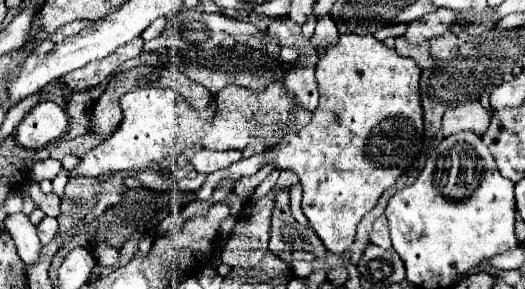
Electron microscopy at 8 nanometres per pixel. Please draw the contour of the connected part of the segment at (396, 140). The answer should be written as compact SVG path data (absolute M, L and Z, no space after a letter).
M341 35L339 43L327 49L317 63L317 87L319 105L313 111L313 119L299 131L287 131L287 141L279 149L264 151L249 158L242 158L228 168L208 175L203 186L196 192L198 201L212 196L218 182L227 176L247 177L257 173L268 161L275 161L281 169L291 169L299 175L303 187L303 213L309 225L319 235L329 253L341 255L353 243L355 227L361 217L377 205L377 199L385 189L395 185L397 177L407 171L421 151L423 143L423 107L419 95L419 65L401 57L395 49L377 41L373 35Z

